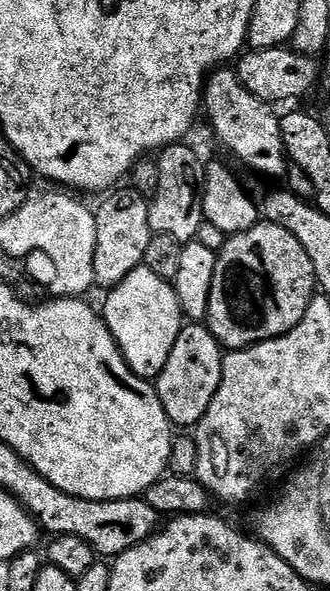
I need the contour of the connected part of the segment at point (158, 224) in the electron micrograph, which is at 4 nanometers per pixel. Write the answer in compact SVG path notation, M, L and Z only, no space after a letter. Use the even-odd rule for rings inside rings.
M184 142L175 143L172 147L166 147L156 156L159 167L159 185L155 195L149 204L149 229L153 235L166 235L175 237L182 245L196 240L201 224L205 222L203 213L203 189L205 188L205 163L191 148L185 147Z

